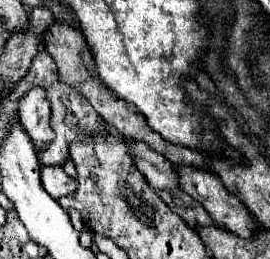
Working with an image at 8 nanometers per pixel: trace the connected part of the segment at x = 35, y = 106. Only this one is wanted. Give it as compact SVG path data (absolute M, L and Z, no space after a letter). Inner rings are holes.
M32 87L24 97L20 97L18 117L36 149L42 149L48 145L48 141L52 141L50 105L46 101L44 89Z

